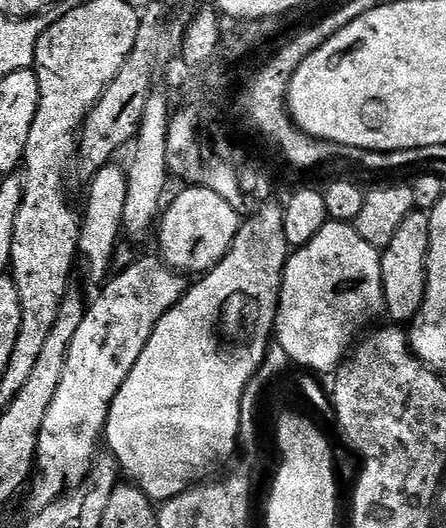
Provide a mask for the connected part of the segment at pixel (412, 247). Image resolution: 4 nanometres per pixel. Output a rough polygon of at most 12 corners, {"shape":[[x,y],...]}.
{"shape":[[411,212],[382,249],[386,315],[403,326],[427,289],[430,215]]}

